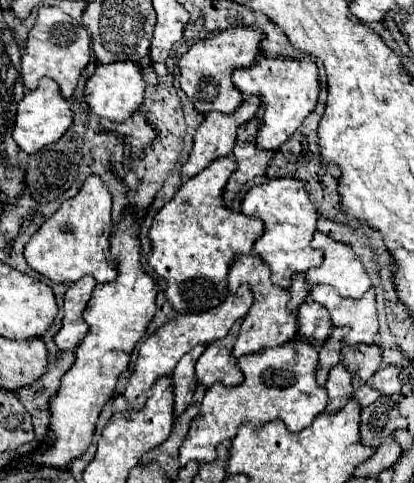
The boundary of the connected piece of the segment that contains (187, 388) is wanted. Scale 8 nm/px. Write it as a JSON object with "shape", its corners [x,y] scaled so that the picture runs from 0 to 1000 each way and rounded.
{"shape":[[[473,716],[473,725],[454,729],[430,758],[415,770],[415,799],[420,799],[420,865],[430,865],[449,841],[464,828],[469,803],[473,803],[473,778],[469,778],[469,754],[478,737],[493,729],[498,716]]]}

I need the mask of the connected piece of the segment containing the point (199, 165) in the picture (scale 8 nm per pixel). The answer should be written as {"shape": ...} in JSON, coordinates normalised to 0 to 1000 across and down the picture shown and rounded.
{"shape":[[[594,203],[585,219],[556,240],[531,232],[502,236],[469,277],[469,306],[454,335],[440,344],[440,377],[483,360],[517,331],[551,323],[560,315],[575,261],[609,248],[623,224],[628,215],[618,211],[618,203]]]}

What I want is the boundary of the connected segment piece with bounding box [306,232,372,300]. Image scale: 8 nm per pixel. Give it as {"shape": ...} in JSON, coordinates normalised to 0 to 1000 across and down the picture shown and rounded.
{"shape":[[[773,480],[758,484],[749,509],[783,522],[783,542],[778,542],[778,551],[739,563],[744,605],[754,605],[754,596],[768,588],[792,588],[826,617],[865,621],[884,600],[894,600],[899,584],[894,584],[884,559],[874,555],[874,542],[841,509],[831,509]]]}

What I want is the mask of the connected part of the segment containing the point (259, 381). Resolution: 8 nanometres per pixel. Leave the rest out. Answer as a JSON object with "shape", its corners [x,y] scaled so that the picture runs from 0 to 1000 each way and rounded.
{"shape":[[[705,704],[686,716],[638,725],[638,733],[599,733],[599,741],[580,741],[575,758],[589,774],[589,791],[565,803],[546,803],[527,791],[498,807],[483,853],[464,870],[459,894],[435,923],[435,965],[449,965],[454,957],[512,957],[522,948],[522,919],[560,911],[570,890],[594,874],[628,886],[657,870],[681,870],[696,894],[734,890],[792,836],[787,807],[758,787],[768,720],[773,716]]]}

